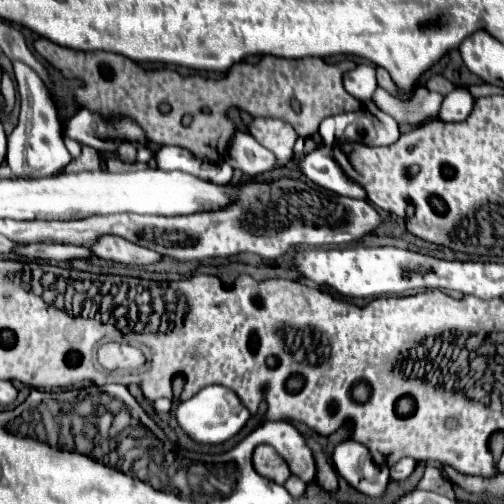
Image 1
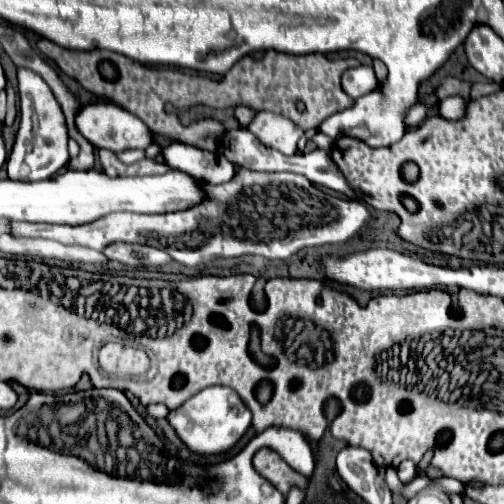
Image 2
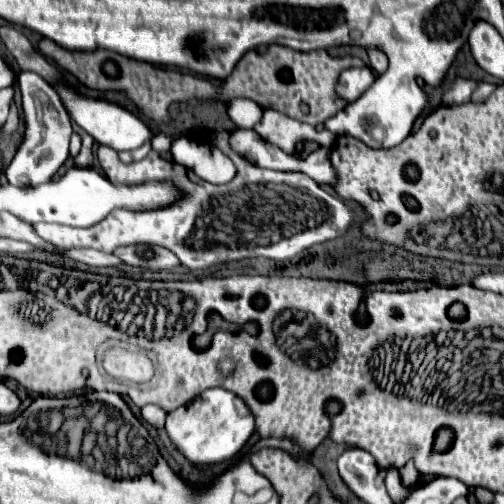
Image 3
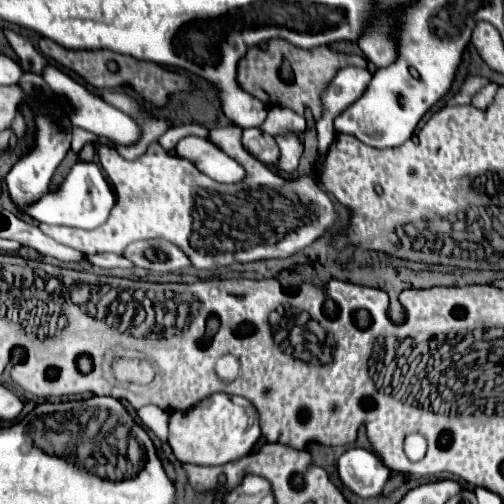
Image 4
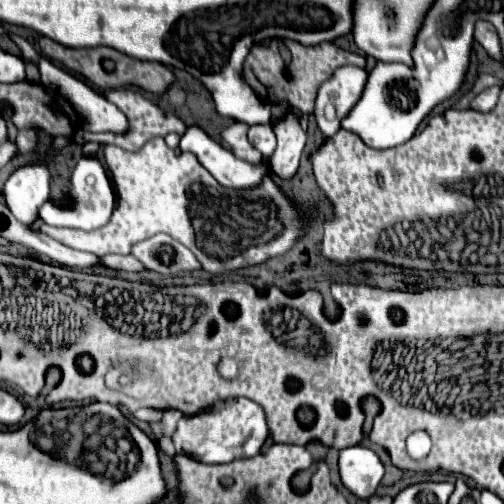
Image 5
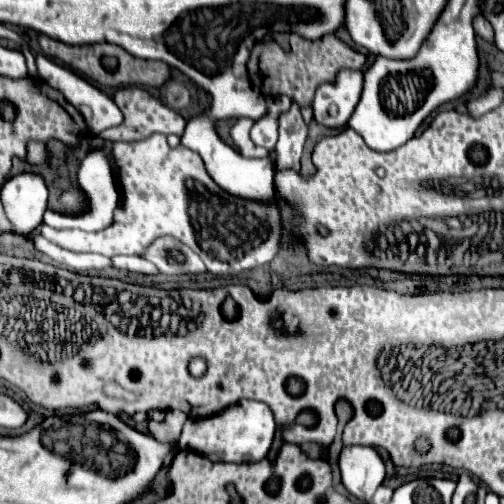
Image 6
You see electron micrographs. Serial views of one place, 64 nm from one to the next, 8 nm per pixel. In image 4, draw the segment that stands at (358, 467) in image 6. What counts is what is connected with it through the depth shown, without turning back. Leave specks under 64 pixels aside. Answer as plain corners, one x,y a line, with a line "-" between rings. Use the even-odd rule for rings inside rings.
350,448
338,458
338,474
342,484
362,498
378,496
388,472
390,470
380,464
376,454
364,448

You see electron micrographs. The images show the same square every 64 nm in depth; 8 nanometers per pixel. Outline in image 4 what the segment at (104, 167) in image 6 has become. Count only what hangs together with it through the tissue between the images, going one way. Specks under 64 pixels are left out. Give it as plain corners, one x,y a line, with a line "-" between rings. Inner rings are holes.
78,162
66,176
64,184
56,192
44,194
36,204
32,204
26,210
26,214
44,224
60,224
60,226
76,226
76,228
92,230
108,220
114,202
116,202
114,190
102,176
100,166
94,162

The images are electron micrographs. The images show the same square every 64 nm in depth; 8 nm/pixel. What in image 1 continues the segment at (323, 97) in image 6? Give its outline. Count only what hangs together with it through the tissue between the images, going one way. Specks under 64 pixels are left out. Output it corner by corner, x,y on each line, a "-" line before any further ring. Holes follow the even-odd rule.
358,64
354,70
344,74
344,88
358,100
372,98
376,90
376,74
374,66
370,64

